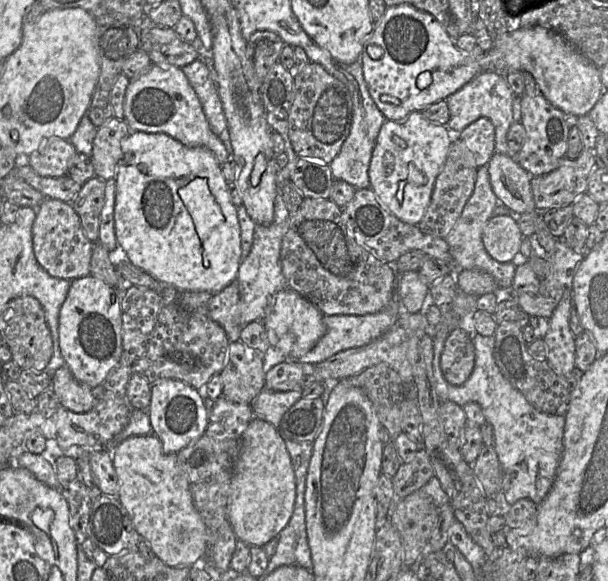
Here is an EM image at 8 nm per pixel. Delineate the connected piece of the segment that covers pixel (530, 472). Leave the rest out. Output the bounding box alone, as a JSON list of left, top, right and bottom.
[431,304,565,507]

